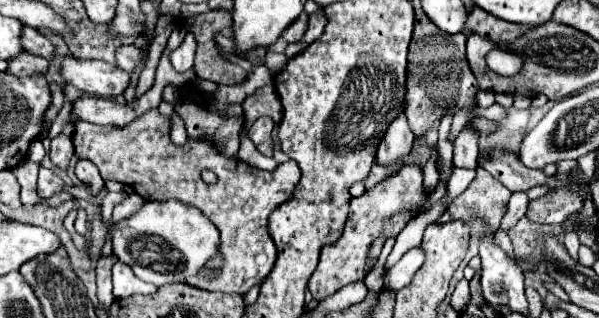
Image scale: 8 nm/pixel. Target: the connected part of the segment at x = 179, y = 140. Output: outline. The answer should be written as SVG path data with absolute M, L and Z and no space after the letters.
M175 114L175 126L171 126L171 140L175 146L185 146L189 142L189 136L185 132L185 126L183 126L183 120Z

